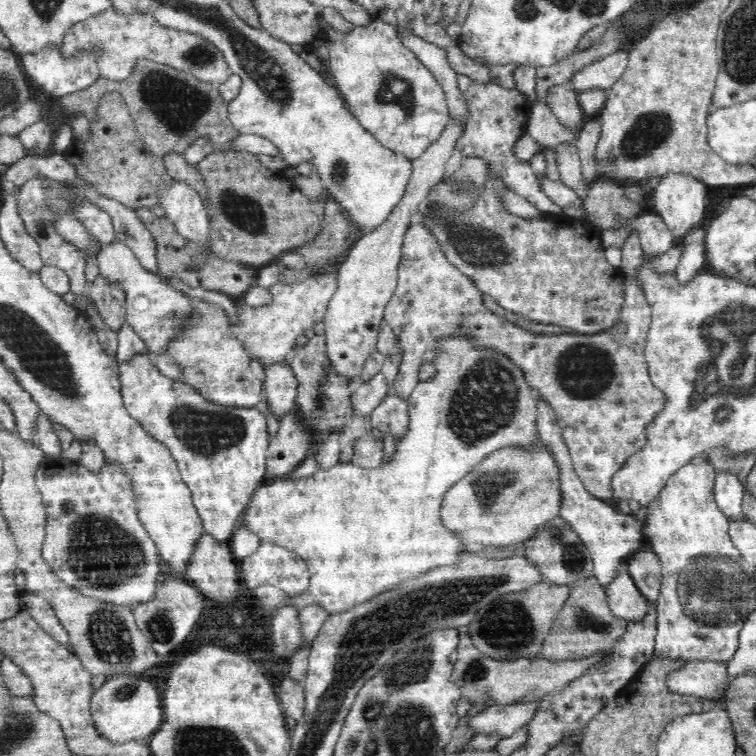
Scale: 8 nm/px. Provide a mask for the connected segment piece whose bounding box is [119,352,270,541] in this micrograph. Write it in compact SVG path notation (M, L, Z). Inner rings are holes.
M146 352L119 362L119 372L122 398L129 415L172 453L182 480L191 490L205 532L219 541L228 541L239 526L242 512L246 510L252 494L263 485L266 477L266 452L270 444L266 416L256 407L224 407L206 399L194 387L161 374Z

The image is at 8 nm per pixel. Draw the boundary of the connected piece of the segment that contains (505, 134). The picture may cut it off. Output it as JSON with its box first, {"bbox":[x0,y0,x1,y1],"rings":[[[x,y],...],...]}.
{"bbox":[455,74,560,214],"rings":[[[458,74],[458,88],[462,92],[470,116],[465,126],[462,138],[458,140],[455,148],[465,157],[482,159],[490,164],[502,177],[502,181],[518,196],[526,198],[538,210],[549,214],[559,212],[560,207],[543,192],[529,163],[516,159],[513,153],[515,144],[527,132],[532,105],[526,101],[526,96],[518,92],[518,88],[509,90],[494,81],[478,82],[465,74]]]}

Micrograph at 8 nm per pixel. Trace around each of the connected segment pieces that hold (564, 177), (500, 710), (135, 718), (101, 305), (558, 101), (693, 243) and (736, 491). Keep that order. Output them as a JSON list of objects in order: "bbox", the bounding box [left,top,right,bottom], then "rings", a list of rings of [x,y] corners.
[{"bbox":[557,142,589,199],"rings":[[[570,142],[559,145],[557,157],[561,181],[584,199],[589,192],[589,185],[586,186],[582,177],[582,164],[576,144]]]},{"bbox":[466,699,540,739],"rings":[[[538,699],[532,701],[529,704],[487,707],[474,718],[470,718],[466,726],[471,728],[476,735],[499,734],[502,739],[508,738],[534,718],[540,701]]]},{"bbox":[90,676,163,744],"rings":[[[110,676],[106,682],[93,692],[90,713],[95,729],[100,736],[114,744],[124,744],[130,740],[147,741],[162,724],[163,702],[152,682],[132,676]]]},{"bbox":[87,275,126,332],"rings":[[[98,275],[87,287],[89,297],[110,329],[118,332],[126,320],[126,291]]]},{"bbox":[544,85,586,134],"rings":[[[570,85],[551,86],[544,100],[559,122],[569,130],[579,134],[584,128],[586,118],[580,107],[579,95]]]},{"bbox":[675,224,707,283],"rings":[[[700,224],[682,238],[684,248],[675,269],[678,283],[687,283],[698,271],[706,268],[706,234],[707,230]]]},{"bbox":[714,472,745,520],"rings":[[[720,472],[715,476],[714,496],[719,509],[732,520],[740,520],[745,514],[742,512],[742,500],[745,485],[740,479],[728,472]]]}]

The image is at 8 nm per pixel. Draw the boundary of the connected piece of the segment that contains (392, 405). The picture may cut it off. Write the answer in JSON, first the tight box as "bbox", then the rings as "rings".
{"bbox":[369,395,409,443],"rings":[[[398,395],[388,396],[372,411],[369,418],[372,428],[382,433],[391,433],[397,443],[406,433],[409,425],[409,404]]]}

